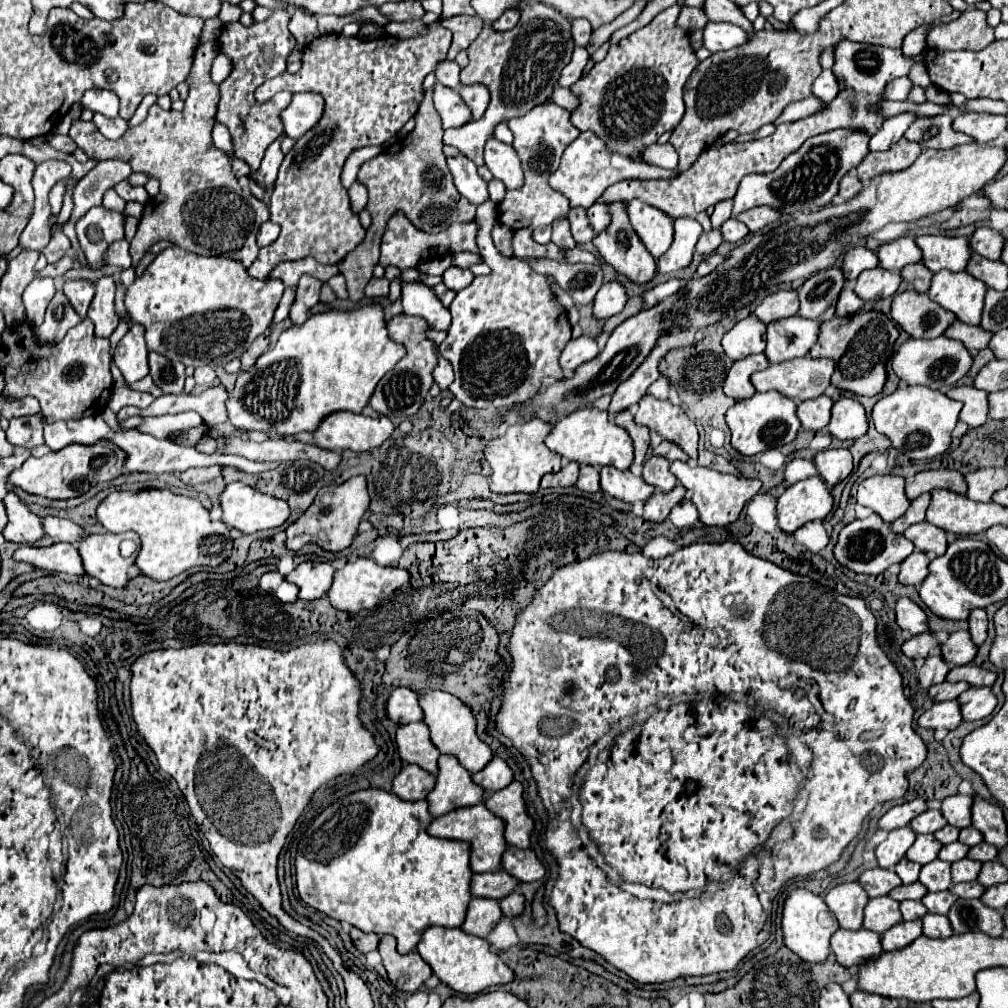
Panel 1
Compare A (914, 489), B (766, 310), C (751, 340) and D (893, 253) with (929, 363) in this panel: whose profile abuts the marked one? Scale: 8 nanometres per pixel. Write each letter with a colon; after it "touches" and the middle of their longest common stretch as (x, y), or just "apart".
A: apart
B: apart
C: apart
D: apart

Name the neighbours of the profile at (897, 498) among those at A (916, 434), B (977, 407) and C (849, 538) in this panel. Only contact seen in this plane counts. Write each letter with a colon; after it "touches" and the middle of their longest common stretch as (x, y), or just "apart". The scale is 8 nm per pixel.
A: apart
B: apart
C: touches (881, 517)

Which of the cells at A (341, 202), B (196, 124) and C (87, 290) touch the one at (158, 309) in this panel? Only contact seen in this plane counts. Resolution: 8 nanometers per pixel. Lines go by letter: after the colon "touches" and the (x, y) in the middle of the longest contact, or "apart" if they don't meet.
A: touches (255, 278)
B: touches (211, 255)
C: apart

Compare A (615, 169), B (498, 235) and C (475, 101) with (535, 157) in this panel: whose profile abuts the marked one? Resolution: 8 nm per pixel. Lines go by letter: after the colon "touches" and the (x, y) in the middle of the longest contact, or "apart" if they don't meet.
A: touches (557, 169)
B: touches (506, 225)
C: apart

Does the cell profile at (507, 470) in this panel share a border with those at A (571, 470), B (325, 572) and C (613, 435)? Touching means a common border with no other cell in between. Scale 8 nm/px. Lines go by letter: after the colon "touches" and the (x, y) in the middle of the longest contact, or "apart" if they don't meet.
A: touches (550, 473)
B: apart
C: touches (549, 448)

